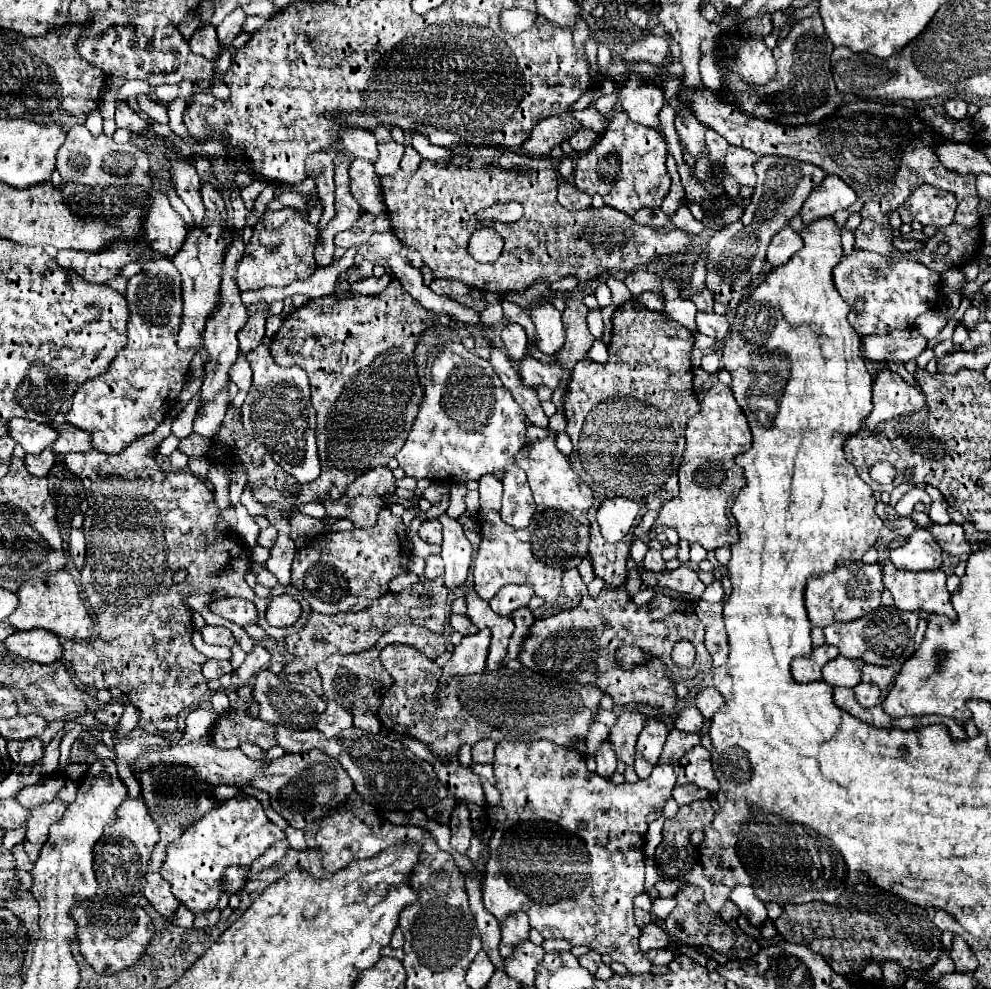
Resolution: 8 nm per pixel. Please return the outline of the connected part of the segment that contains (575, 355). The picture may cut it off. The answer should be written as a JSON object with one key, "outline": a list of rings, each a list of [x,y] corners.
{"outline":[[[568,297],[564,303],[566,303],[566,309],[564,309],[566,343],[556,355],[552,355],[552,357],[544,355],[542,363],[550,363],[550,361],[558,359],[568,371],[572,371],[572,365],[586,357],[586,351],[592,347],[594,337],[592,337],[592,333],[588,331],[588,325],[586,325],[588,307],[582,303],[582,299]]]}

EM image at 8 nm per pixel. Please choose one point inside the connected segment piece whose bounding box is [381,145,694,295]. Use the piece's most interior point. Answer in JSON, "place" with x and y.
{"place":[433,210]}

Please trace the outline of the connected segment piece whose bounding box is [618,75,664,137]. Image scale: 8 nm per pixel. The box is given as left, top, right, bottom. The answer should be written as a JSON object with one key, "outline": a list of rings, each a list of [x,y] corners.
{"outline":[[[632,75],[622,85],[618,99],[620,99],[620,107],[628,113],[628,117],[632,121],[636,121],[644,127],[652,127],[664,137],[662,125],[660,125],[660,119],[658,119],[658,113],[664,105],[662,89],[658,89],[656,85],[648,85],[642,79]]]}

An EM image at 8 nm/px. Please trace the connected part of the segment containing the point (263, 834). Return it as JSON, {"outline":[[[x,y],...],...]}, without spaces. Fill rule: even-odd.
{"outline":[[[238,795],[220,803],[216,809],[210,809],[206,817],[194,823],[182,833],[168,849],[162,863],[162,877],[170,883],[172,895],[194,915],[210,911],[216,907],[220,891],[220,879],[224,869],[230,865],[246,865],[260,857],[276,839],[282,839],[284,831],[276,829],[274,823],[266,817],[262,805],[250,795]]]}

